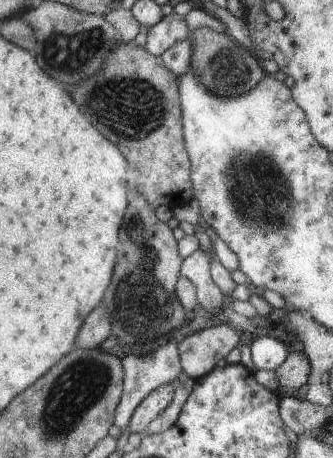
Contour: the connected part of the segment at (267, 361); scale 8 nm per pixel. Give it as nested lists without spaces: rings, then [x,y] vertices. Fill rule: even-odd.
[[[268,336],[256,338],[251,344],[252,352],[250,354],[257,369],[276,371],[289,358],[288,348],[274,338]]]

